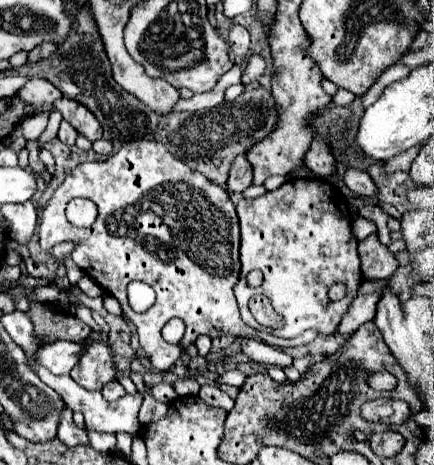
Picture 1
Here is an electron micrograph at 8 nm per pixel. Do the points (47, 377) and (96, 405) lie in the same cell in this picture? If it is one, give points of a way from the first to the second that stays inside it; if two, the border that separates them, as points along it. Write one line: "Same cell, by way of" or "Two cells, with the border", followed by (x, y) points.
Same cell, by way of (91, 402)

